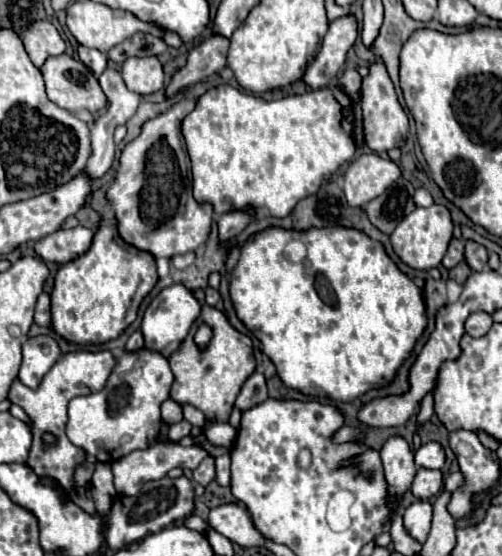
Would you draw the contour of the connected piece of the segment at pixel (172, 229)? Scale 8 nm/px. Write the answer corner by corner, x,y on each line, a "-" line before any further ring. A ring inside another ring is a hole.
196,99
176,101
168,111
148,119
136,139
126,143
112,185
106,189
106,201
114,209
118,235
140,251
152,253
156,259
172,259
188,251
198,251
212,225
212,207
200,205
190,191
190,161
182,141
180,123
194,109
-
166,145
174,159
168,159

